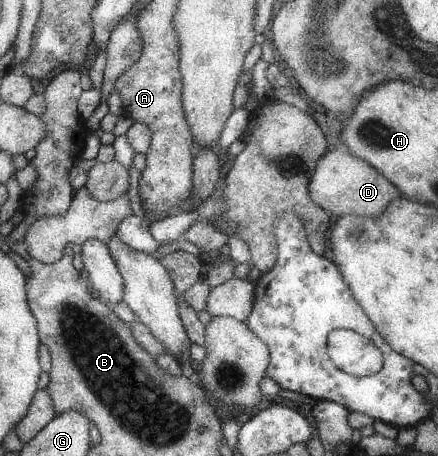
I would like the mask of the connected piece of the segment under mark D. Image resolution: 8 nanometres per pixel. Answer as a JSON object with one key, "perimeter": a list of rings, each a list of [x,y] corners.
{"perimeter":[[[338,149],[325,151],[318,158],[313,176],[310,176],[307,185],[311,202],[329,212],[330,215],[338,217],[350,214],[350,216],[378,218],[378,214],[382,214],[382,210],[392,200],[401,196],[398,188],[390,184],[364,160]]]}

